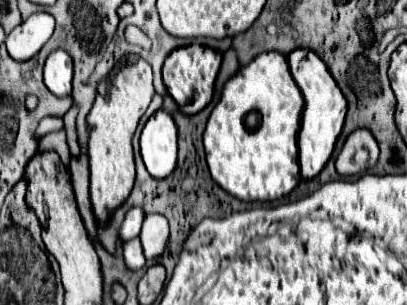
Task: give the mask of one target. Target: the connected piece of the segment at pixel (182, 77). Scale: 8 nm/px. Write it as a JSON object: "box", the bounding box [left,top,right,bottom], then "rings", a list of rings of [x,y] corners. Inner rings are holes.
{"box":[162,45,222,115],"rings":[[[200,45],[180,47],[168,55],[168,59],[164,61],[164,67],[162,67],[162,79],[164,79],[164,85],[170,93],[170,97],[176,101],[176,105],[180,107],[182,113],[194,115],[210,103],[216,73],[220,69],[220,61],[222,61],[220,53],[216,53],[208,47],[200,47]]]}

